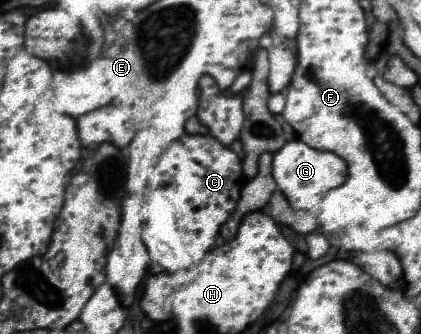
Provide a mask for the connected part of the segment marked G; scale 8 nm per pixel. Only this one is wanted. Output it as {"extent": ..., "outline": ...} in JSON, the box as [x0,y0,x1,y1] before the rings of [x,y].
{"extent":[272,139,347,209],"outline":[[[295,139],[285,143],[285,147],[273,155],[272,176],[293,209],[313,209],[331,189],[345,183],[347,163],[335,153],[315,151],[303,141]]]}

